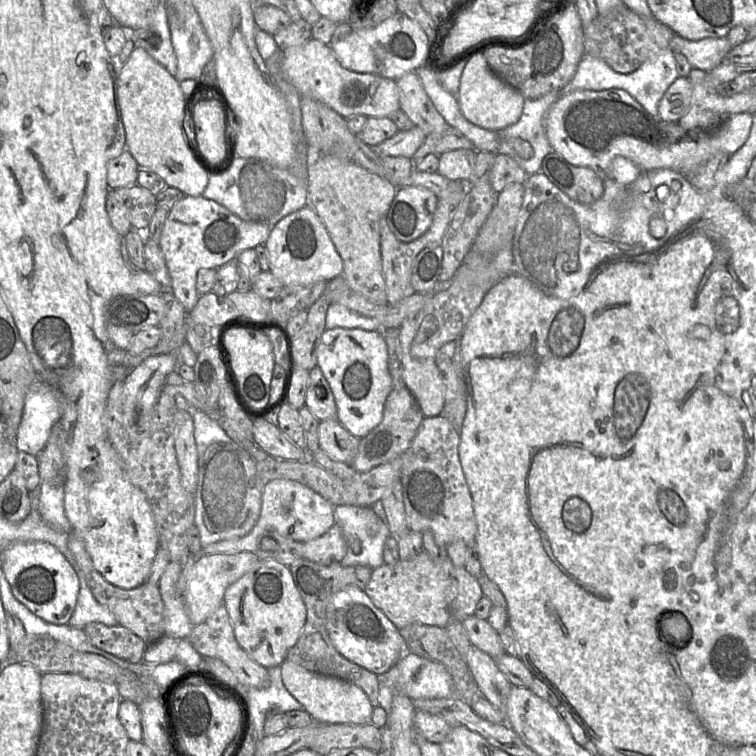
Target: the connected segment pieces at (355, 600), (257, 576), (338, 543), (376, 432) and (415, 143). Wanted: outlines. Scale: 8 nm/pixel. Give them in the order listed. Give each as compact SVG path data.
M357 587L342 589L332 596L327 607L327 628L332 644L342 656L377 675L384 675L402 657L404 639L400 630Z
M260 559L250 571L226 589L223 603L238 644L254 661L267 669L284 663L288 652L297 643L307 617L305 603L294 583L290 567L273 559Z
M335 524L322 536L304 542L303 559L329 566L339 564L347 552L347 543Z
M402 385L394 391L390 391L385 401L382 421L366 436L360 438L357 452L350 462L350 466L356 472L363 473L404 455L411 447L424 418L414 396Z
M414 126L409 130L399 130L393 137L372 147L378 156L402 156L411 159L425 139L423 130Z

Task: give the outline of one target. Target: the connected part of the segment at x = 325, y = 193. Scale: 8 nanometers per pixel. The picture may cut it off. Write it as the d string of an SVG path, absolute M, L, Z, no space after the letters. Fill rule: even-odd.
M316 149L306 151L308 204L323 222L343 261L347 287L378 303L388 303L382 271L380 225L398 187L369 172L354 161L322 155Z

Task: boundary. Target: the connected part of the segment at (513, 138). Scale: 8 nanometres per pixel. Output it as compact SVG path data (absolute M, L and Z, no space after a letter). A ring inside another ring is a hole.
M548 94L539 99L526 98L519 120L497 132L499 137L498 154L506 155L515 160L528 174L539 172L543 158L553 152L545 131L545 116L550 106L560 94Z

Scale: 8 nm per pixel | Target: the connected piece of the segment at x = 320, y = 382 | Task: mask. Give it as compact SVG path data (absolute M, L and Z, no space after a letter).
M318 367L309 371L305 407L320 421L336 419L337 409L334 395Z

